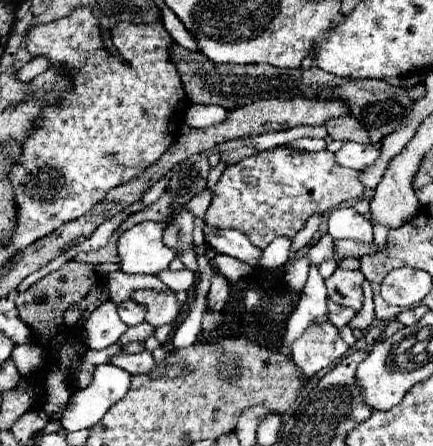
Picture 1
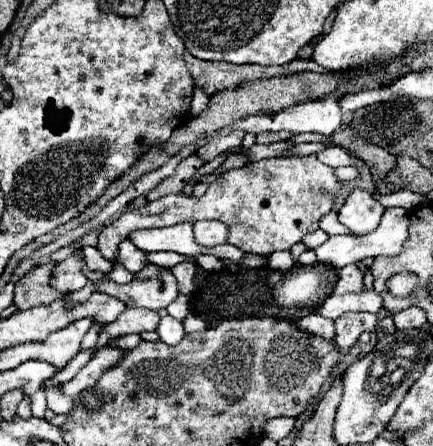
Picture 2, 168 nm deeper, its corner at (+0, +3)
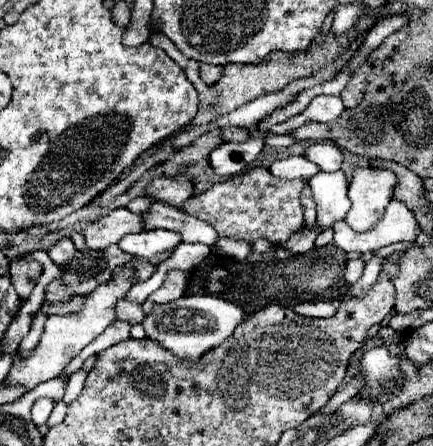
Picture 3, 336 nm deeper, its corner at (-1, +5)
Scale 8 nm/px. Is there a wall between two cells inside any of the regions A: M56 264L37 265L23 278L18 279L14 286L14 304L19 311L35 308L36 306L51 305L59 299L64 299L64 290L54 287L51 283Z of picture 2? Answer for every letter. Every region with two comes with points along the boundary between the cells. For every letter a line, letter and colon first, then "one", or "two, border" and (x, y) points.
A: one

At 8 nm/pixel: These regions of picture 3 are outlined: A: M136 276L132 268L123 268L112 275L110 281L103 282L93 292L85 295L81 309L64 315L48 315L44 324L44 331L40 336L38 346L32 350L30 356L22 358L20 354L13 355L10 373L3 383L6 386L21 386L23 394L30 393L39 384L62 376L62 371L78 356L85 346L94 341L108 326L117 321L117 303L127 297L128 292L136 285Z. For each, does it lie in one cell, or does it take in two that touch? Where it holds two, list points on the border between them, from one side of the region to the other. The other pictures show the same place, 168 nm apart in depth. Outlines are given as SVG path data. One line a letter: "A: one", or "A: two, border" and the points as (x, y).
A: one

